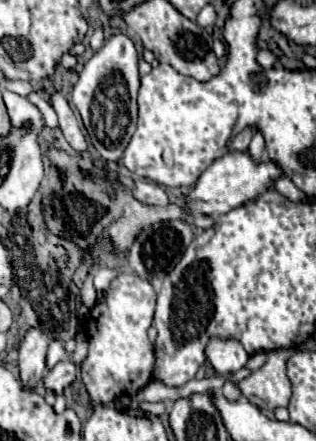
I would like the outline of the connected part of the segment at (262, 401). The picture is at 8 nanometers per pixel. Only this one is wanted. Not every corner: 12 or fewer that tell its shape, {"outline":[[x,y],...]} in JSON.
{"outline":[[268,352],[266,364],[238,382],[262,410],[288,406],[286,360]]}

